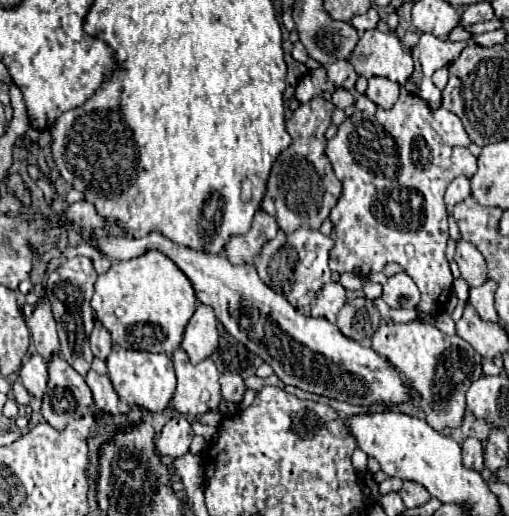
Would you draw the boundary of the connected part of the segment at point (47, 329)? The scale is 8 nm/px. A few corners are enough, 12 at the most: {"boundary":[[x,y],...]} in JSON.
{"boundary":[[46,295],[26,325],[44,359],[58,353],[58,333]]}

